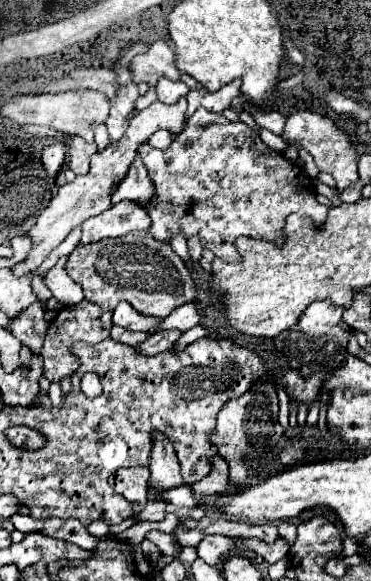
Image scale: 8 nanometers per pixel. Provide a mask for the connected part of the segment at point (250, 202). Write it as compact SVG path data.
M198 107L196 113L186 121L182 133L178 133L168 149L154 149L150 145L140 145L140 157L148 169L150 179L158 187L158 199L148 203L146 209L152 217L150 235L168 241L174 231L186 231L186 237L200 235L204 249L210 249L218 257L218 243L232 243L234 237L264 237L280 241L282 227L286 217L294 211L302 211L302 215L312 217L318 225L326 219L326 205L316 201L314 181L308 177L304 167L288 161L282 153L270 149L256 131L252 131L244 123L224 121L218 123L216 115L204 107Z

